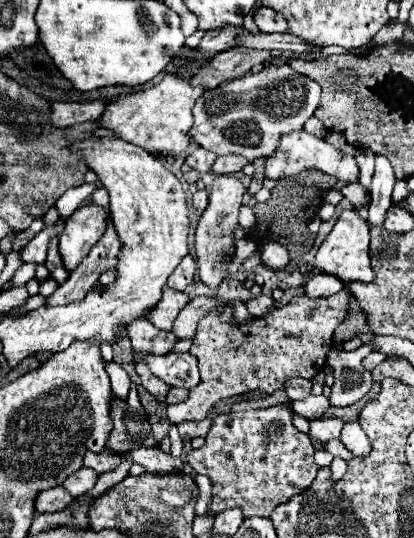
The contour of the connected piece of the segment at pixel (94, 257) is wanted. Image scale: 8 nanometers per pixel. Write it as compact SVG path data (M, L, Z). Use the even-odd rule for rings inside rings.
M109 218L101 240L91 248L91 252L79 264L79 268L73 274L69 274L69 280L57 286L57 290L47 298L47 306L65 306L83 300L85 294L97 284L99 274L117 266L121 250L123 250L123 242L119 240L113 228L113 220Z

